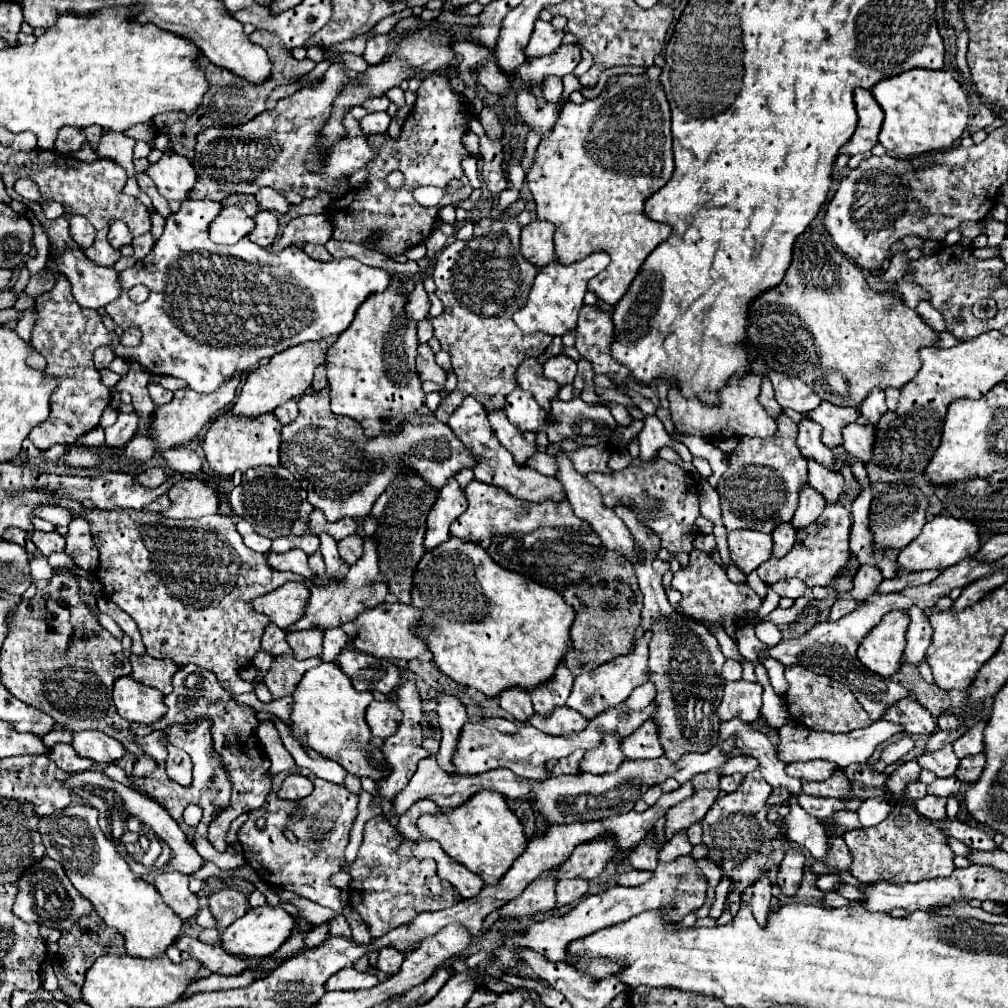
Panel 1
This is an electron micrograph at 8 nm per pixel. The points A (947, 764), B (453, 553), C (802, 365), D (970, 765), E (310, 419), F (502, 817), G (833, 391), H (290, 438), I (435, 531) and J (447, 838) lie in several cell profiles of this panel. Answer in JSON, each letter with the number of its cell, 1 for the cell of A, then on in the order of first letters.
{"A":1,"B":2,"C":3,"D":4,"E":5,"F":6,"G":3,"H":5,"I":7,"J":6}

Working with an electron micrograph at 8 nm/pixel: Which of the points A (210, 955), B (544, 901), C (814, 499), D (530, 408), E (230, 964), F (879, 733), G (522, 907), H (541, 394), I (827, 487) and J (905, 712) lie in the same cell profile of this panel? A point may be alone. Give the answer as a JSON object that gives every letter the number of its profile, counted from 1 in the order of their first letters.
{"A":1,"B":2,"C":3,"D":4,"E":1,"F":5,"G":2,"H":6,"I":7,"J":8}

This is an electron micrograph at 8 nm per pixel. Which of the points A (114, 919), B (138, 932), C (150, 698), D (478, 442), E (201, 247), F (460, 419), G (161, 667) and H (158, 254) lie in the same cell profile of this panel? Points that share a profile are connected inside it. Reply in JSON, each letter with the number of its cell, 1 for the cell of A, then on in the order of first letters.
{"A":1,"B":1,"C":2,"D":3,"E":4,"F":3,"G":5,"H":4}

